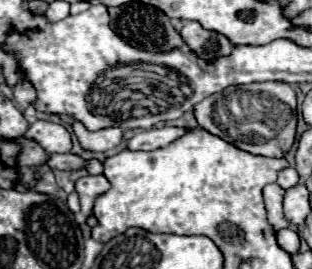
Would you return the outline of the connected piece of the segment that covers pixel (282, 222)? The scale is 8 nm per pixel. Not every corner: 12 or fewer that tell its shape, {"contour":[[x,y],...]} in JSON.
{"contour":[[263,189],[267,219],[275,231],[291,227],[283,215],[285,189]]}

